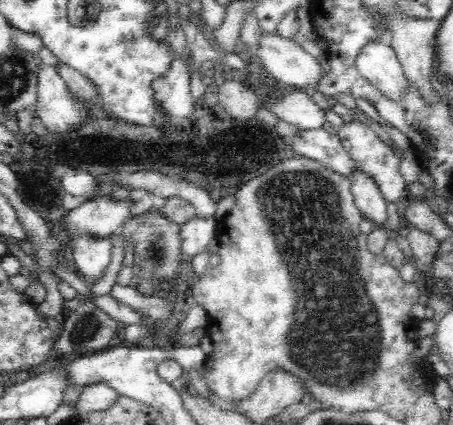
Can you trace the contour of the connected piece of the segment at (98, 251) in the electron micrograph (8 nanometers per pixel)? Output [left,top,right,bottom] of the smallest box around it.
[71,233,112,286]

